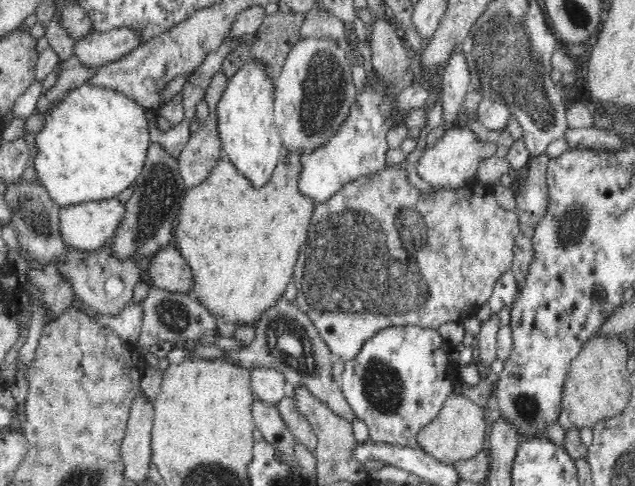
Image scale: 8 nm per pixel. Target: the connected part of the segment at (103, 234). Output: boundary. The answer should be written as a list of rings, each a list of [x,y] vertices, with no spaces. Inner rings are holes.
[[[118,197],[110,200],[83,202],[60,209],[59,228],[62,239],[69,247],[80,248],[81,251],[100,251],[115,235],[118,224],[126,214],[126,203],[122,204]]]

